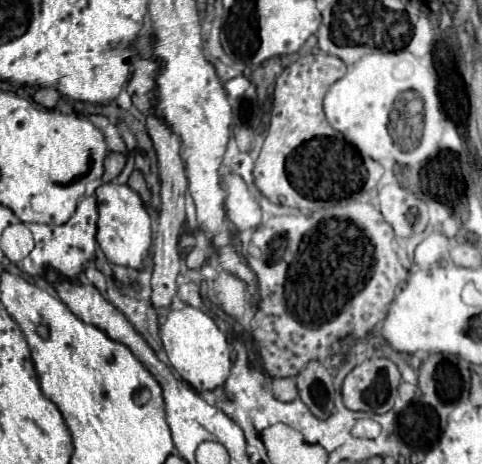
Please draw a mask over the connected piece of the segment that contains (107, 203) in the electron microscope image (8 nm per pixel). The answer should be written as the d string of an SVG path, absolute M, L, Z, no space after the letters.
M103 184L97 190L97 206L99 206L99 222L97 222L97 242L105 252L107 260L121 268L131 268L141 272L145 262L151 258L151 214L145 208L145 202L137 192L123 184Z

